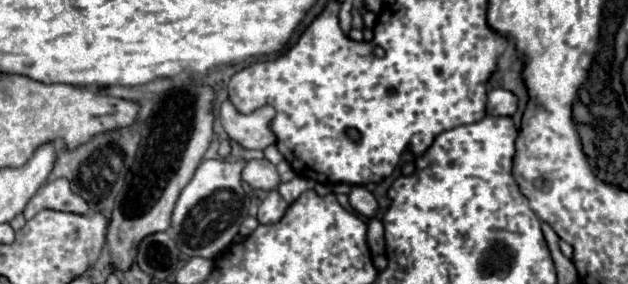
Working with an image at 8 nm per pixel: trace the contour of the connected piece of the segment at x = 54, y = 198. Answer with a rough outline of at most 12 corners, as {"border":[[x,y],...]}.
{"border":[[64,178],[46,182],[30,198],[26,220],[40,210],[88,214]]}

